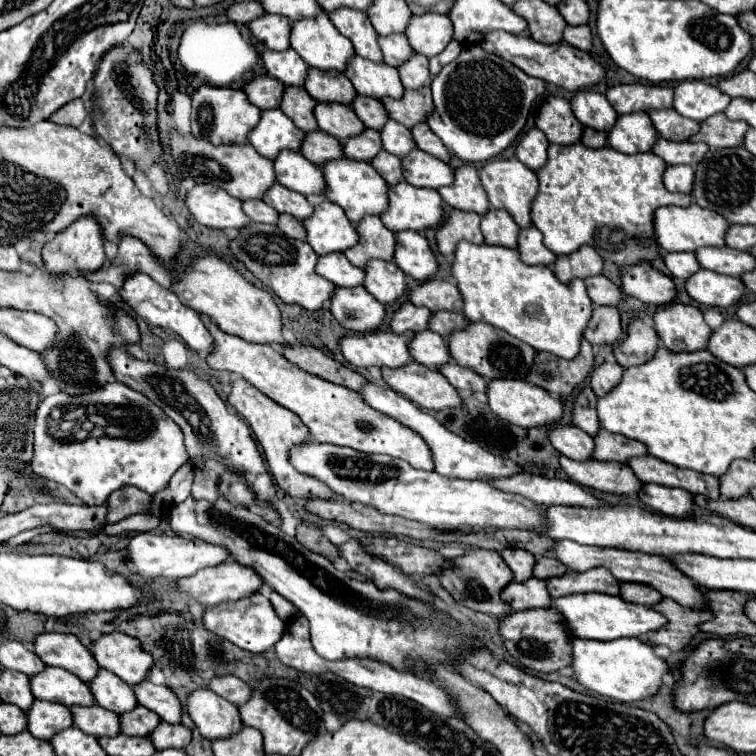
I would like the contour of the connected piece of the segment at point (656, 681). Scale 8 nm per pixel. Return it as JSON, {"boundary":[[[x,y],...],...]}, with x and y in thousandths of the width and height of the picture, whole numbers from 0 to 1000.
{"boundary":[[[841,843],[819,847],[758,847],[758,886],[761,897],[776,913],[795,921],[806,921],[819,929],[845,929],[861,923],[877,907],[877,894],[888,889],[888,881],[864,862],[864,854]]]}

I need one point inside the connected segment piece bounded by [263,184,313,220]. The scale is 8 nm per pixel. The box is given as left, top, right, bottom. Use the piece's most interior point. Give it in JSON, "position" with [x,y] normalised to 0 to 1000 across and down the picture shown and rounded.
{"position":[373,263]}

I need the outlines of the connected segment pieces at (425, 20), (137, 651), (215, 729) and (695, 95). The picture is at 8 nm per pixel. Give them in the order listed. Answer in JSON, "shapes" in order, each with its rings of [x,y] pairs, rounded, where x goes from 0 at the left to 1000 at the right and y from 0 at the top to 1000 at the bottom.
{"shapes":[[[[565,16],[565,19],[546,19],[538,42],[533,42],[544,58],[544,63],[552,71],[560,71],[565,77],[578,74],[589,66],[589,61],[599,53],[599,32],[594,21]]],[[[160,836],[134,839],[134,844],[123,849],[120,865],[131,884],[155,892],[171,907],[192,899],[197,884],[202,881],[200,865],[187,857],[184,847]]],[[[261,910],[247,923],[247,944],[263,963],[266,974],[284,979],[300,976],[319,963],[316,942],[308,931],[300,931],[292,921],[284,921],[276,910]]],[[[903,106],[903,111],[896,111],[890,119],[890,146],[919,161],[930,161],[948,148],[959,148],[962,138],[967,135],[967,130],[948,114],[933,111],[930,106]]]]}

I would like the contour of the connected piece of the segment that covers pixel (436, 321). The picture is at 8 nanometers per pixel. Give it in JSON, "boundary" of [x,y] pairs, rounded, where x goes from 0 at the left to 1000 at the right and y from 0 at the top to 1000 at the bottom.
{"boundary":[[[573,413],[570,423],[567,423],[567,437],[591,447],[591,442],[597,442],[604,434],[612,434],[618,426],[620,423],[604,413]]]}

